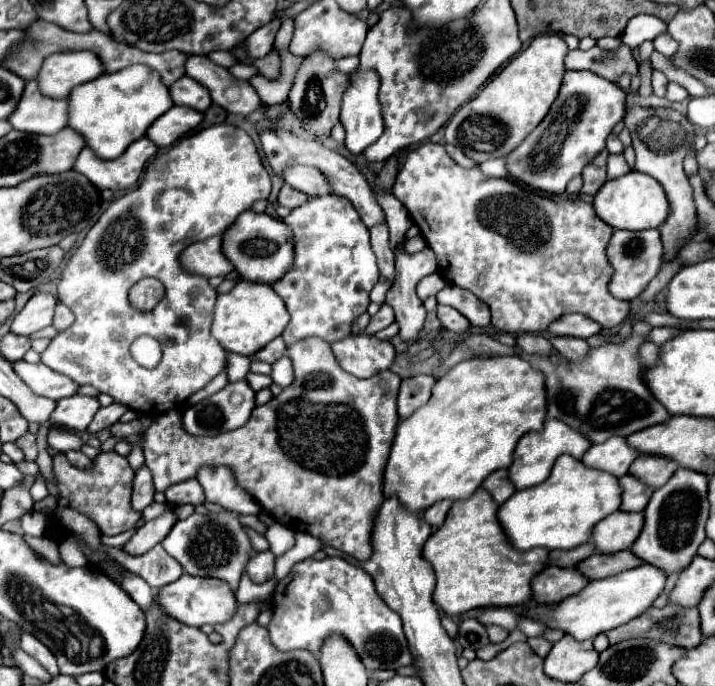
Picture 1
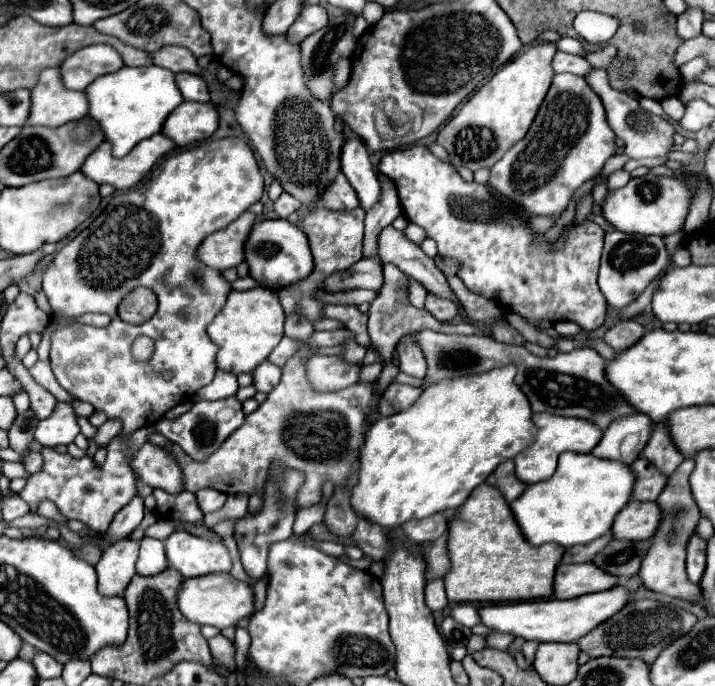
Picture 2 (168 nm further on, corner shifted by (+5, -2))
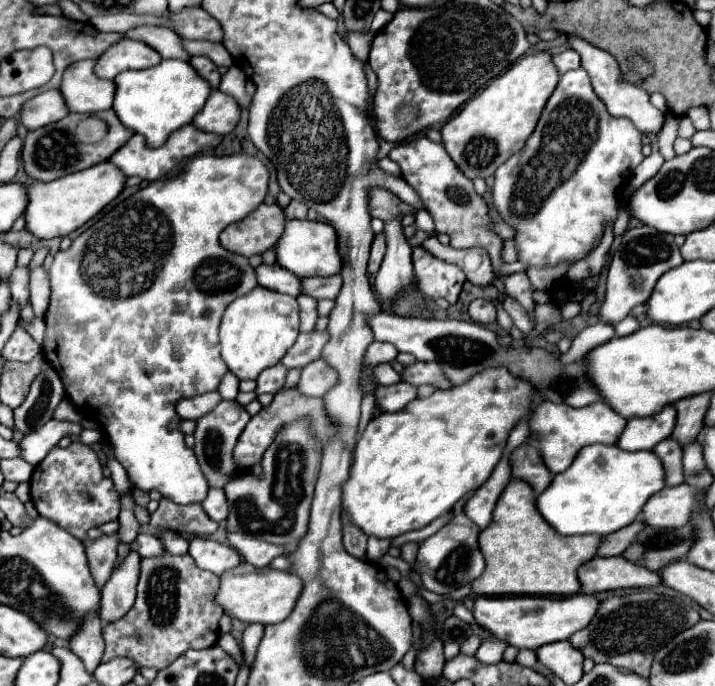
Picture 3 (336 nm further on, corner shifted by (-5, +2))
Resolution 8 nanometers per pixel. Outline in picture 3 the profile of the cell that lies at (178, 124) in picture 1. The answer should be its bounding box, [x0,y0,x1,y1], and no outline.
[192,90,240,136]

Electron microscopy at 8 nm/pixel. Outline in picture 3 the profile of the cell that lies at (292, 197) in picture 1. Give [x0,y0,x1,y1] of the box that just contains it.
[284,200,308,220]

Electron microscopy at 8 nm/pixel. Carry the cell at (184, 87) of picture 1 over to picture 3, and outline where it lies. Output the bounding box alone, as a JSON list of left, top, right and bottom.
[190,56,220,90]

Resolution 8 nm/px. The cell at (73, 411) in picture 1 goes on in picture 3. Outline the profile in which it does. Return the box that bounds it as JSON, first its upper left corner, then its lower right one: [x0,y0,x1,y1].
[20,420,82,466]

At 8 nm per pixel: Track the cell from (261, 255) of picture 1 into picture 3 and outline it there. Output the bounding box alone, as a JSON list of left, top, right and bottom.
[274,220,340,278]

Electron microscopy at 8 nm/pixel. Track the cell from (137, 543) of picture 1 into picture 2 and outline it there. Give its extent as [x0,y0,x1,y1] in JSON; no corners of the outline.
[96,540,140,596]

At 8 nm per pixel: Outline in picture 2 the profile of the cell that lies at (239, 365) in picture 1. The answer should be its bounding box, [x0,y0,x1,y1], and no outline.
[196,370,238,400]

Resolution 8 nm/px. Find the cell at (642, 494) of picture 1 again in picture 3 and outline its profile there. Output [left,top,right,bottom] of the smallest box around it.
[652,440,684,486]

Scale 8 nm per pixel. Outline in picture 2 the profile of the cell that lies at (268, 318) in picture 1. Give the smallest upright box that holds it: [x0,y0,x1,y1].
[208,288,284,374]

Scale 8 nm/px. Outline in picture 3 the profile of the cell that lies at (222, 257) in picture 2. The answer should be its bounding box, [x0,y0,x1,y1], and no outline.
[220,204,284,256]

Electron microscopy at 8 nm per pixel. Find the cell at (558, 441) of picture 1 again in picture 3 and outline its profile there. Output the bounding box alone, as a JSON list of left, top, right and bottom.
[530,402,626,474]

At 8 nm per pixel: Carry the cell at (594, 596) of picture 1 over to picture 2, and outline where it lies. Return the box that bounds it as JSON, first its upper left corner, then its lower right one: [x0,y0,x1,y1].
[478,578,640,642]

